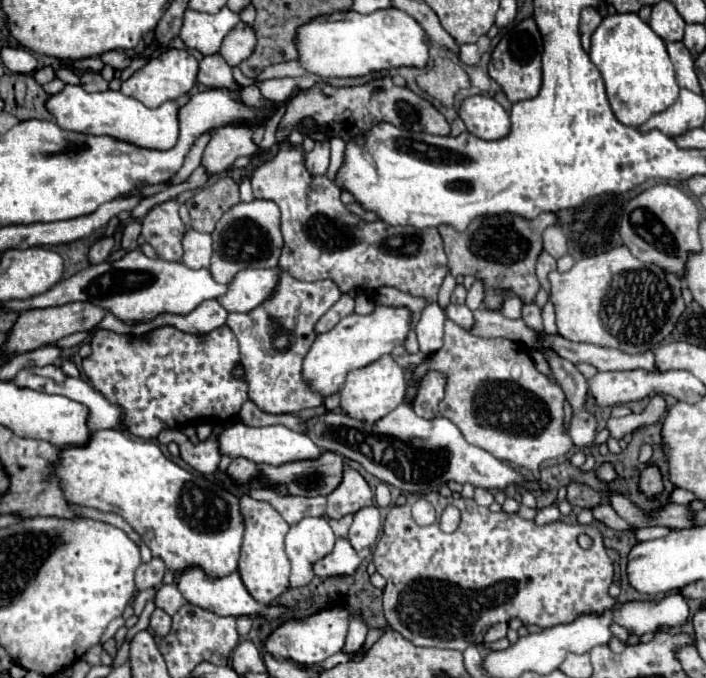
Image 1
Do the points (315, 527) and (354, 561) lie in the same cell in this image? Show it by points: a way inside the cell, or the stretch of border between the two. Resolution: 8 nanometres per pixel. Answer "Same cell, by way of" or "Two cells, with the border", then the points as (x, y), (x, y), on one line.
Two cells, with the border (316, 576), (313, 567), (317, 564), (317, 561), (324, 559), (326, 556), (329, 556), (329, 553), (333, 552), (338, 538)

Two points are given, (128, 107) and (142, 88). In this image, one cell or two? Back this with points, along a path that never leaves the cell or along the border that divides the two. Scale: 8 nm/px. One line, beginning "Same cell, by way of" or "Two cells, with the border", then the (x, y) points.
Two cells, with the border (120, 90), (123, 95), (134, 97), (147, 107), (157, 108), (167, 101), (179, 102)

